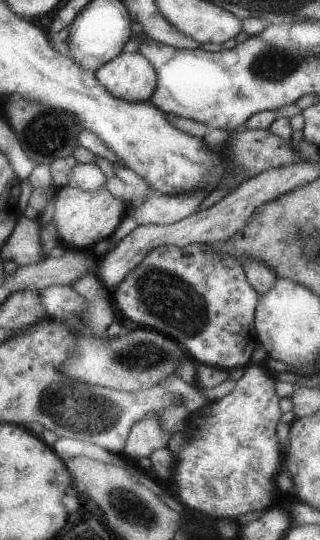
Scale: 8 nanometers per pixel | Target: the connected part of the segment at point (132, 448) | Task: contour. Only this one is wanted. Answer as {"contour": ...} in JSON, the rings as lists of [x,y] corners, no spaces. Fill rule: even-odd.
{"contour":[[[158,414],[144,417],[131,426],[121,455],[135,464],[152,451],[165,448],[168,439],[169,436],[161,431]]]}

